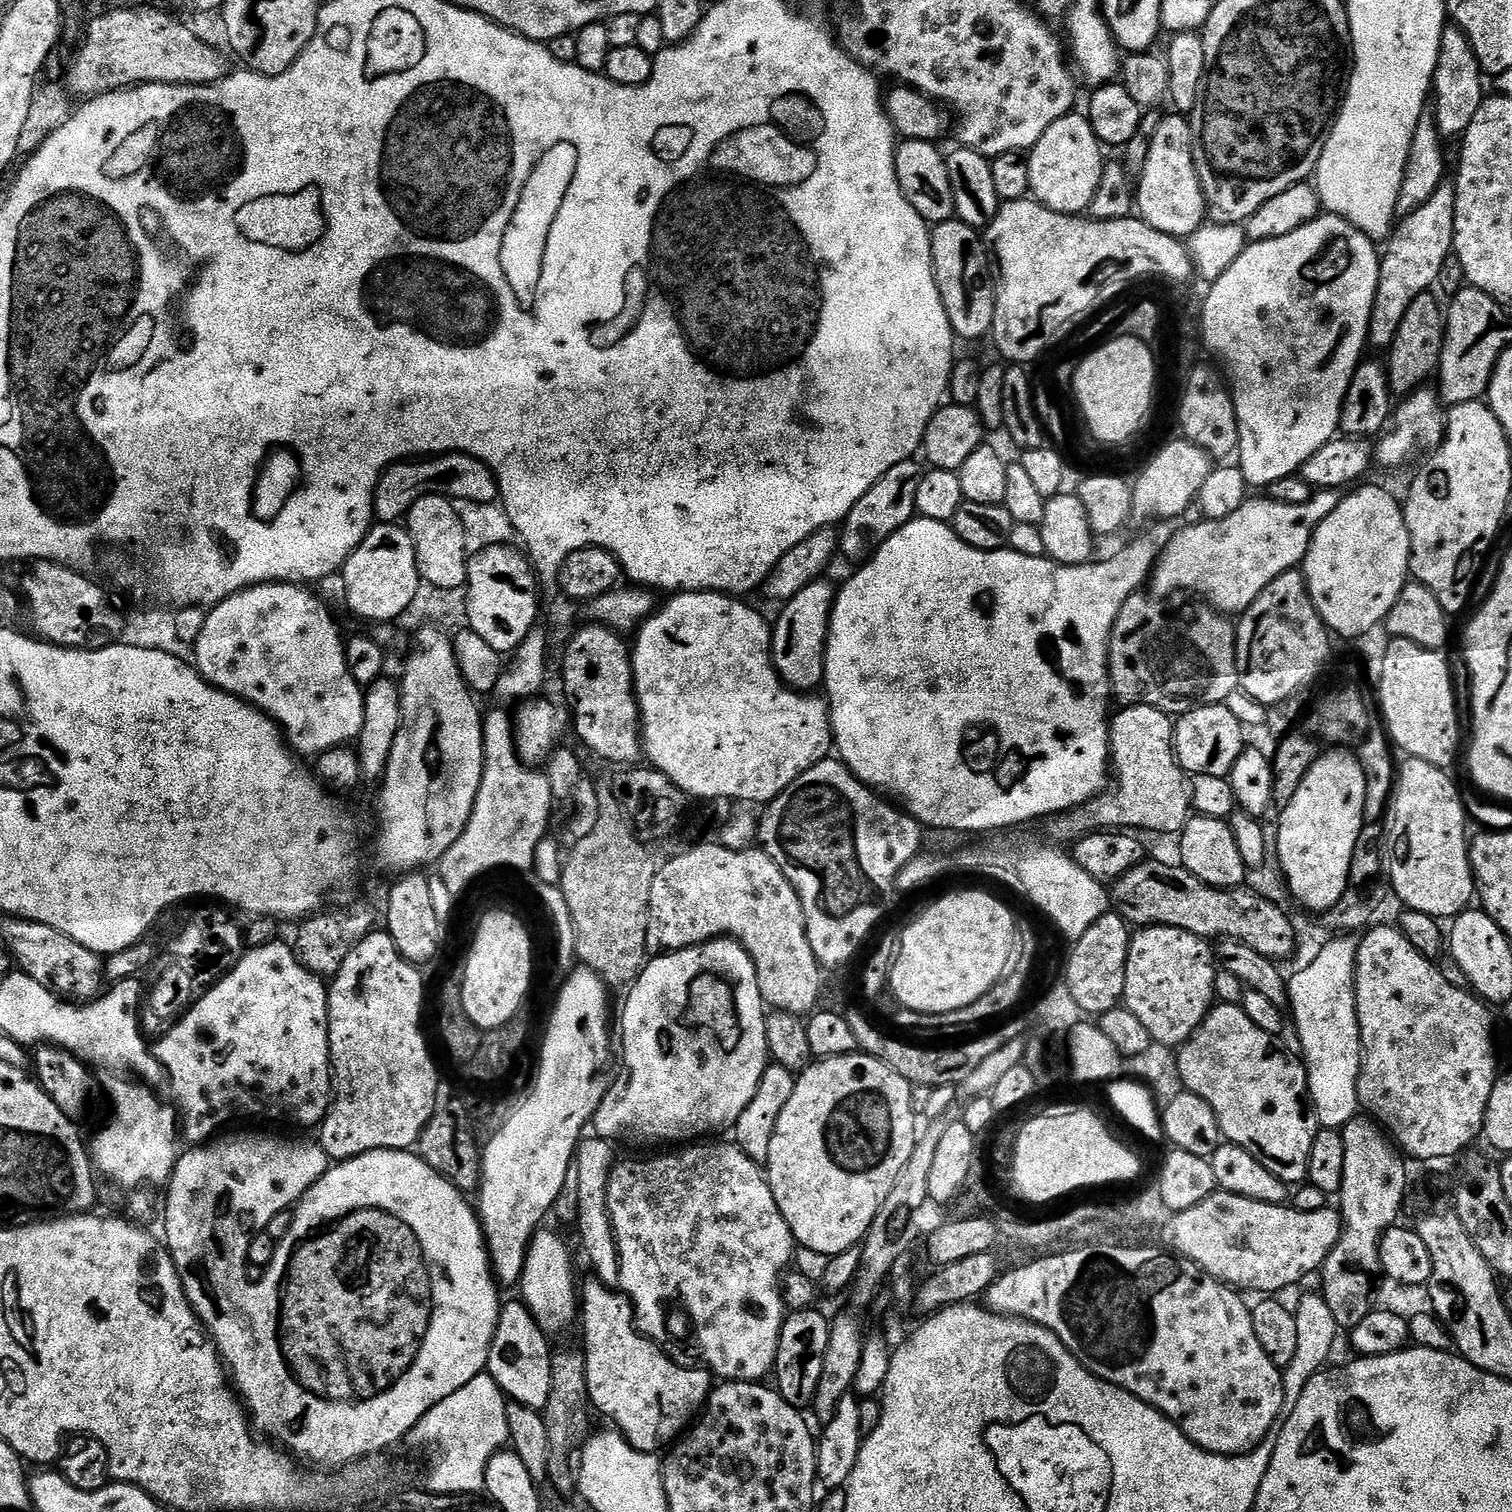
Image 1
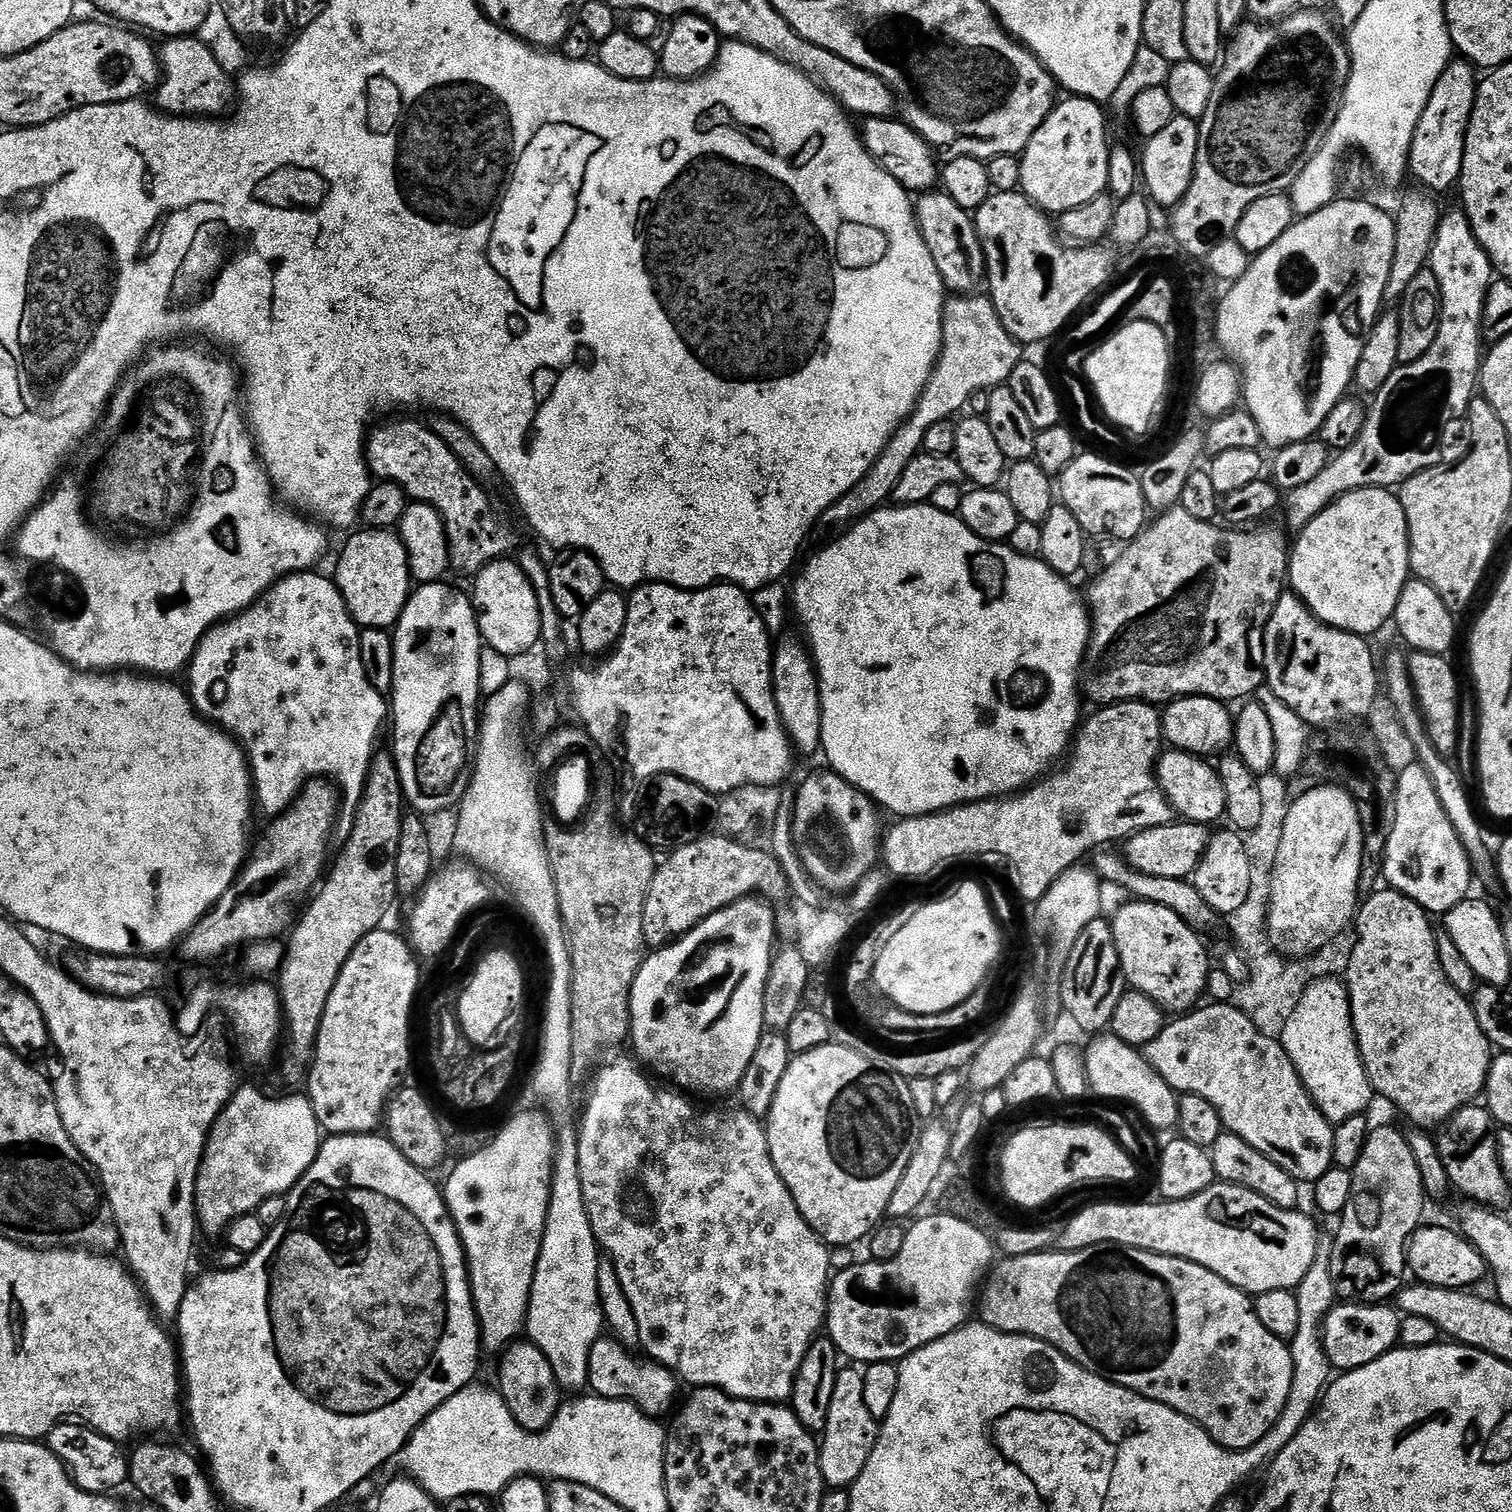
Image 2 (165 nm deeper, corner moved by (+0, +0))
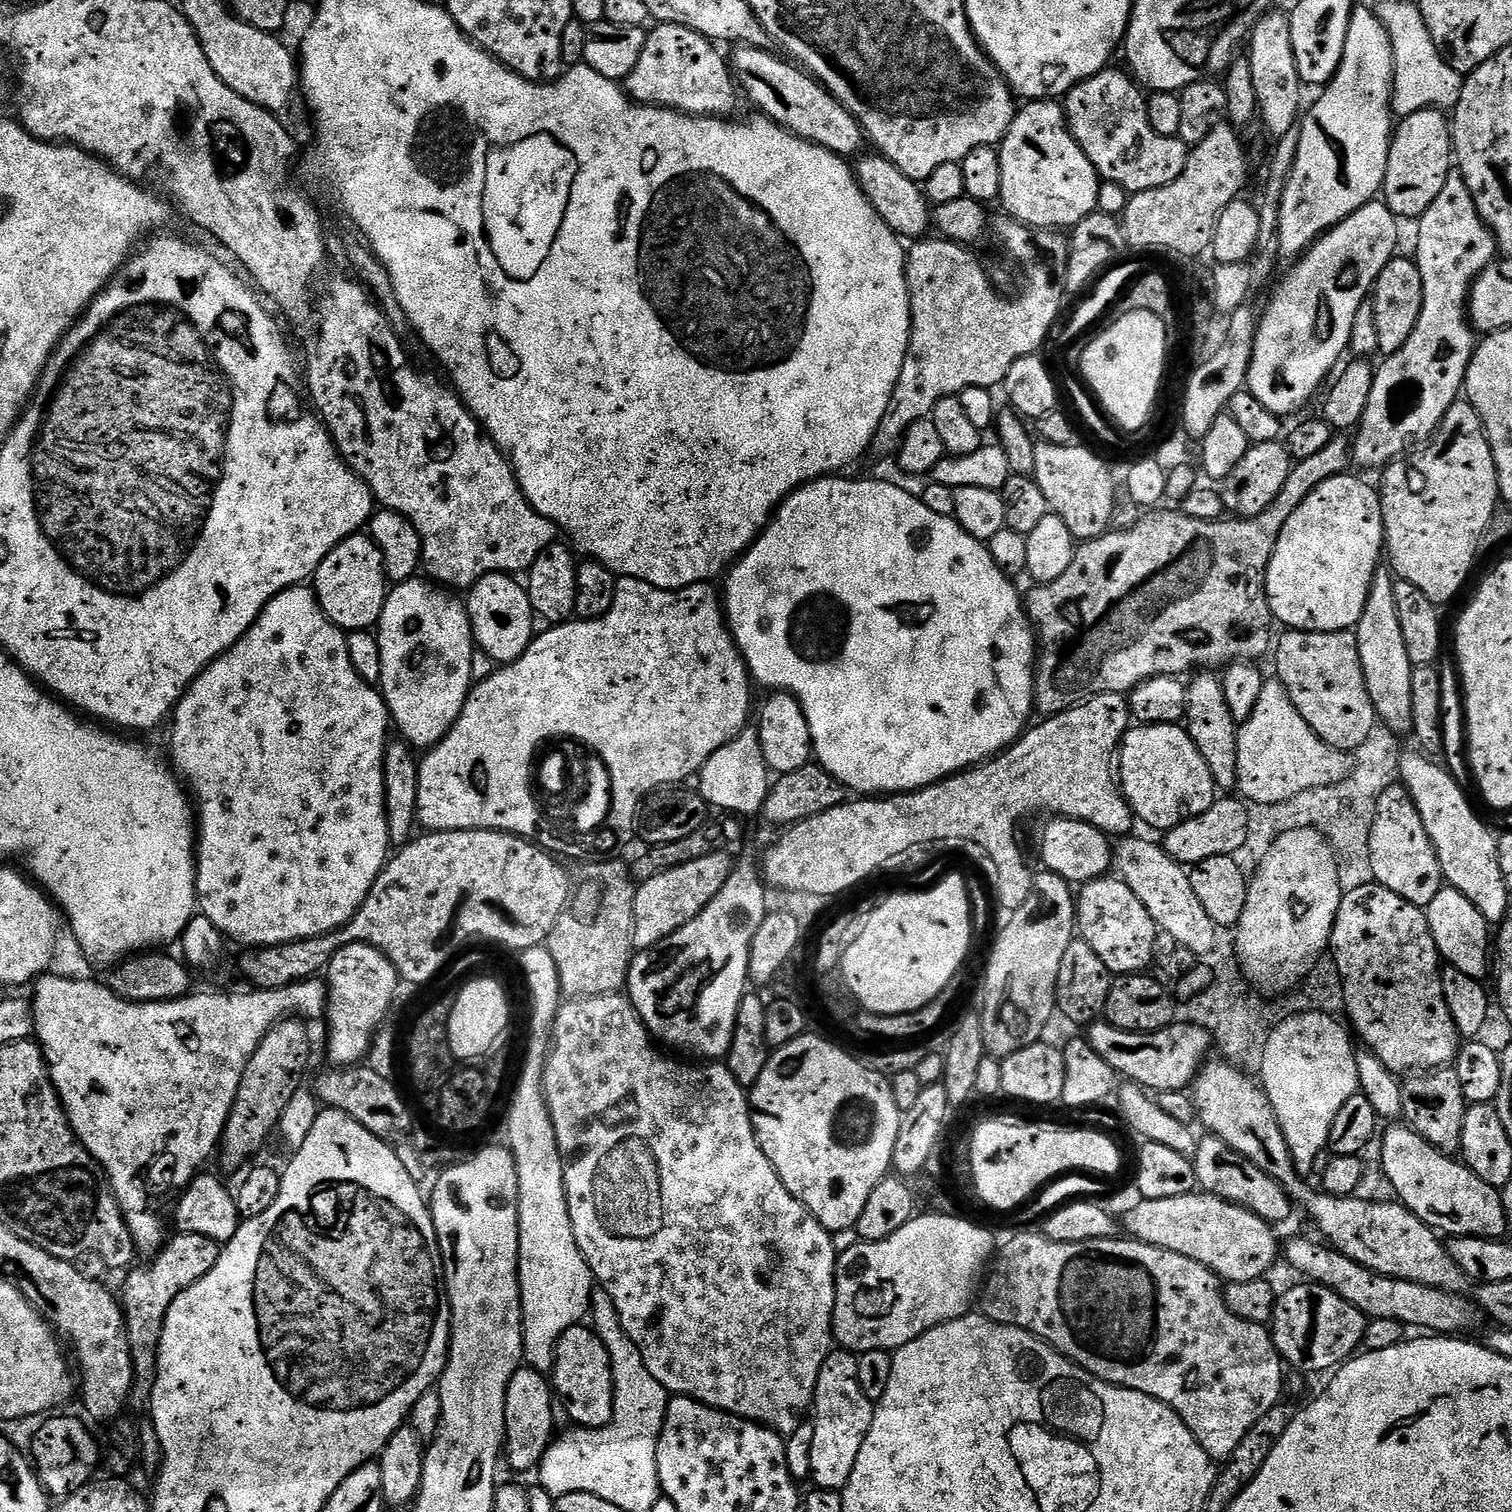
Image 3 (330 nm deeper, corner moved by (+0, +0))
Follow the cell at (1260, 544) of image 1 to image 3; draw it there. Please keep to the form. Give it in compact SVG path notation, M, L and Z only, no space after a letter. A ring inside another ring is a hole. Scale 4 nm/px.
M1448 175L1446 186L1442 186L1438 198L1430 202L1430 210L1419 217L1417 224L1420 225L1416 228L1414 259L1422 280L1422 310L1410 338L1406 338L1403 346L1383 361L1385 364L1381 368L1375 369L1366 408L1354 429L1356 437L1351 437L1350 440L1351 463L1360 468L1383 469L1393 460L1399 460L1401 456L1413 451L1421 440L1427 439L1426 436L1431 432L1433 435L1439 429L1444 415L1461 395L1468 363L1472 360L1478 343L1466 319L1468 294L1481 270L1493 263L1495 256L1492 255L1497 255L1498 249L1496 237L1478 214L1474 198L1460 175Z

